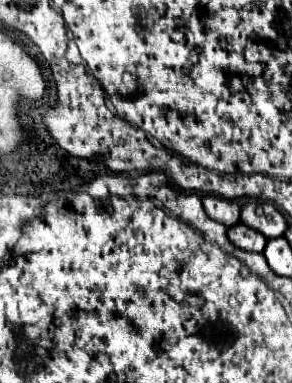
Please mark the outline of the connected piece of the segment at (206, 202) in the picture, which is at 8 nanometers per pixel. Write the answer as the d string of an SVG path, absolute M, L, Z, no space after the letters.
M203 197L203 207L213 221L223 223L225 227L239 223L239 205L235 201L225 201L221 197Z

